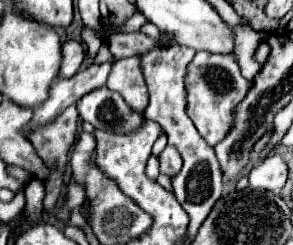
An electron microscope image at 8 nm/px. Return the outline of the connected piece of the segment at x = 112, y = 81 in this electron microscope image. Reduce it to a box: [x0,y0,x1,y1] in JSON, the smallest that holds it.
[106,57,148,111]

